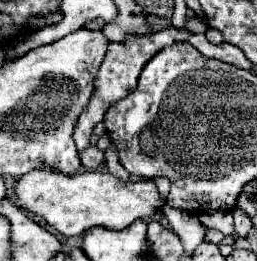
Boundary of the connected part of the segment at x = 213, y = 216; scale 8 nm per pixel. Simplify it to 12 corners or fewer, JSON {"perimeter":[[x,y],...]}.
{"perimeter":[[227,210],[199,214],[205,228],[233,236],[233,214]]}

